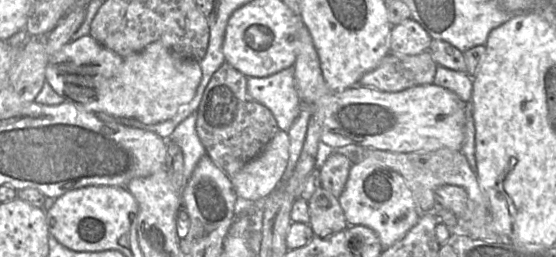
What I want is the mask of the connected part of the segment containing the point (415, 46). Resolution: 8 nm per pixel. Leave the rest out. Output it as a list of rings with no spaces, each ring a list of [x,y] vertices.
[[[413,18],[404,20],[391,28],[390,53],[414,56],[429,51],[432,38]]]

